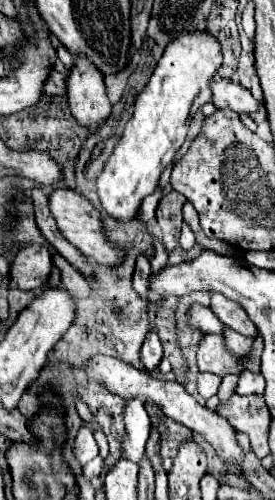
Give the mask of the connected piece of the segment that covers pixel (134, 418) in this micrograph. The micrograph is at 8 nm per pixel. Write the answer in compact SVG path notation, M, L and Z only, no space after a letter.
M138 399L126 403L124 425L126 425L126 435L122 439L124 457L138 463L138 459L142 459L144 455L144 445L150 435L150 419L148 413L144 411L144 403L140 403Z

